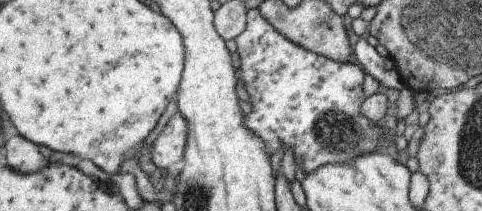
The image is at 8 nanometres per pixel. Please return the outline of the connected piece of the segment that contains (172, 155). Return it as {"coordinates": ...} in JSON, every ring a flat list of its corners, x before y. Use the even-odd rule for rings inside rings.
{"coordinates":[[182,112,171,118,165,130,159,135,153,146,153,160,159,168,172,170,182,166,186,160,190,124]]}

